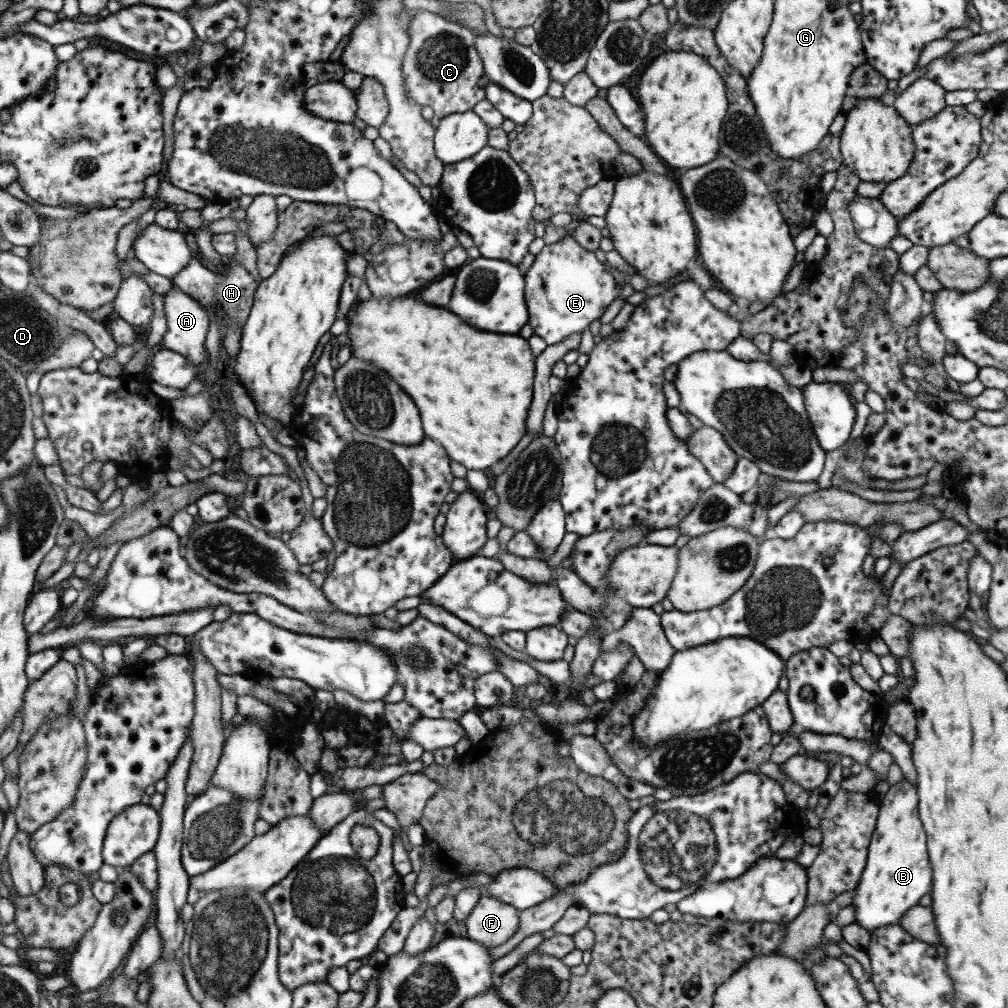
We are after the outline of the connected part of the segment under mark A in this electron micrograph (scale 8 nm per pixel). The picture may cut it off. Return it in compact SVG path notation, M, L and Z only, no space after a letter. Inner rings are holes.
M173 286L162 294L163 316L165 316L166 330L161 339L161 348L169 349L187 357L195 365L201 364L205 358L204 338L209 328L207 311L195 298L187 296Z

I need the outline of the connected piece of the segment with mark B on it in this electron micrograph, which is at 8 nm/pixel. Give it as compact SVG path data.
M903 780L889 786L879 800L878 815L868 844L865 866L851 898L854 922L865 930L897 925L899 919L932 887L926 836L917 814L916 786Z

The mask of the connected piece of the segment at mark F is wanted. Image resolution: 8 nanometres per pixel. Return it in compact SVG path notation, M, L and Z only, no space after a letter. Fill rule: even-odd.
M480 896L464 924L469 940L491 949L517 932L518 910L493 897Z

